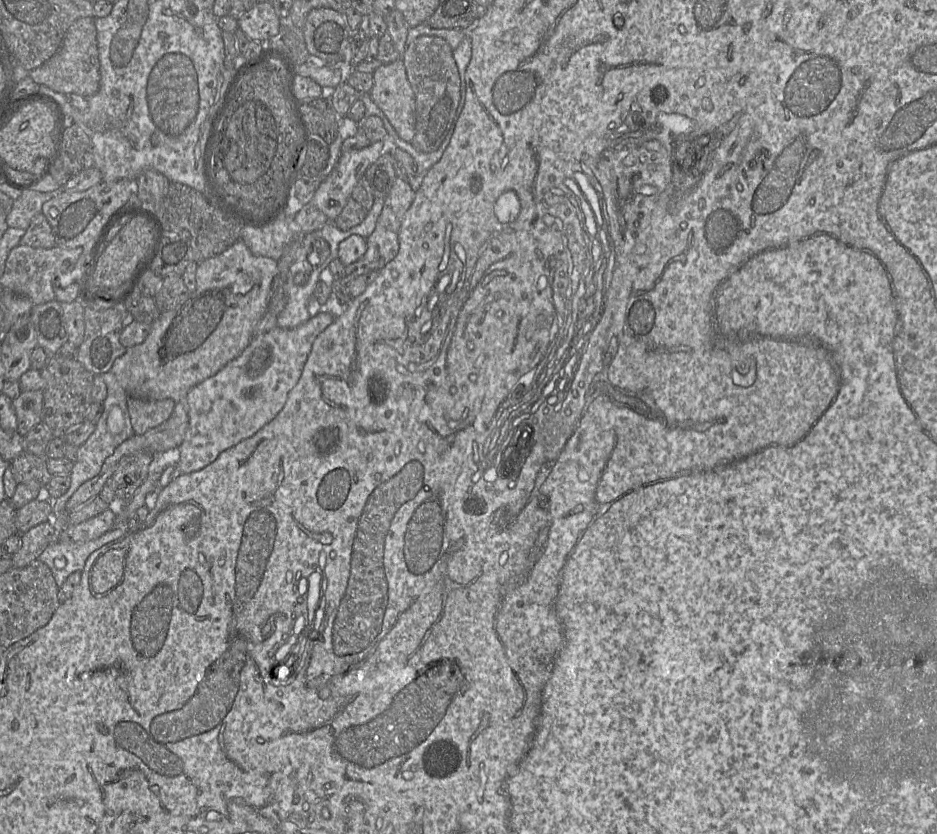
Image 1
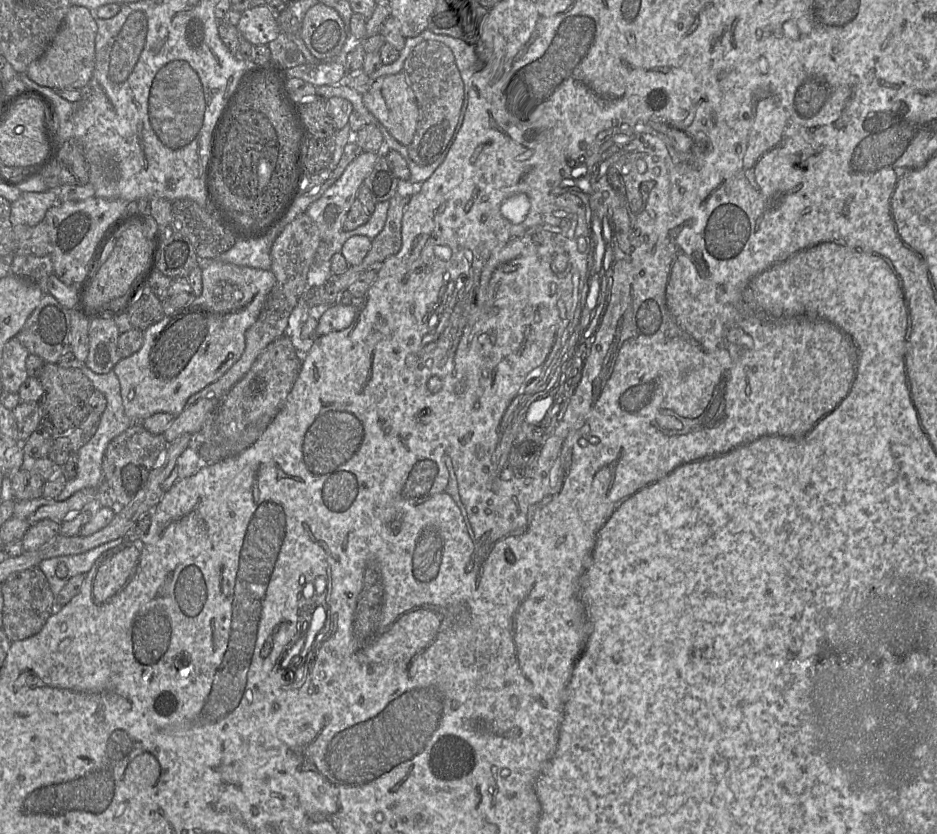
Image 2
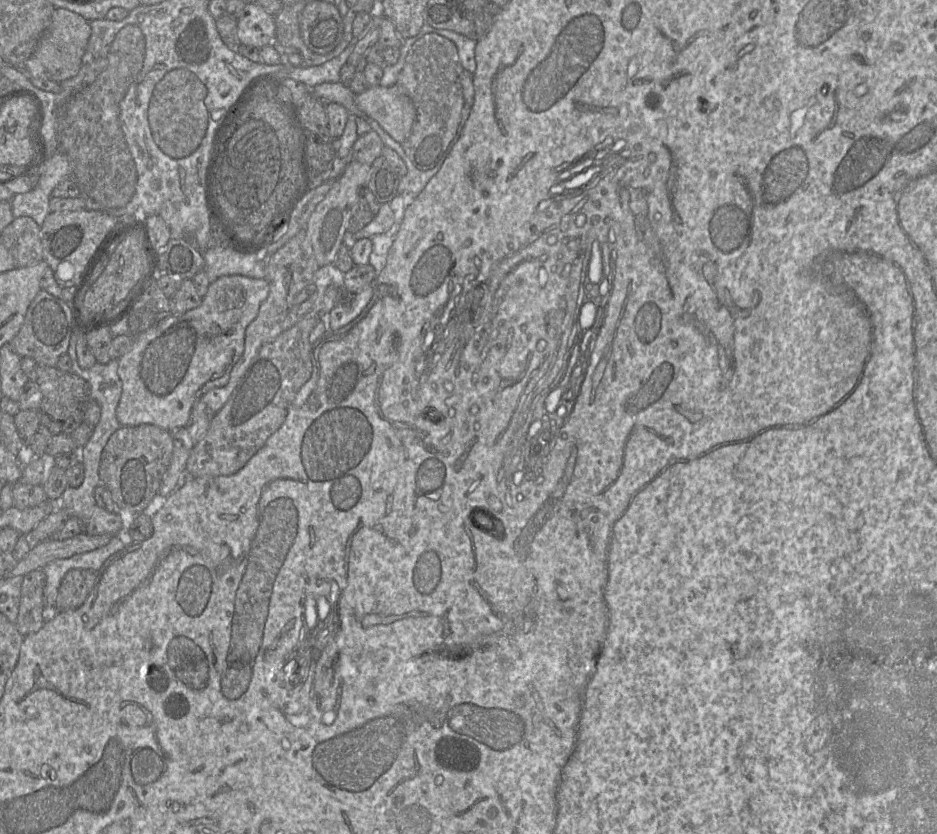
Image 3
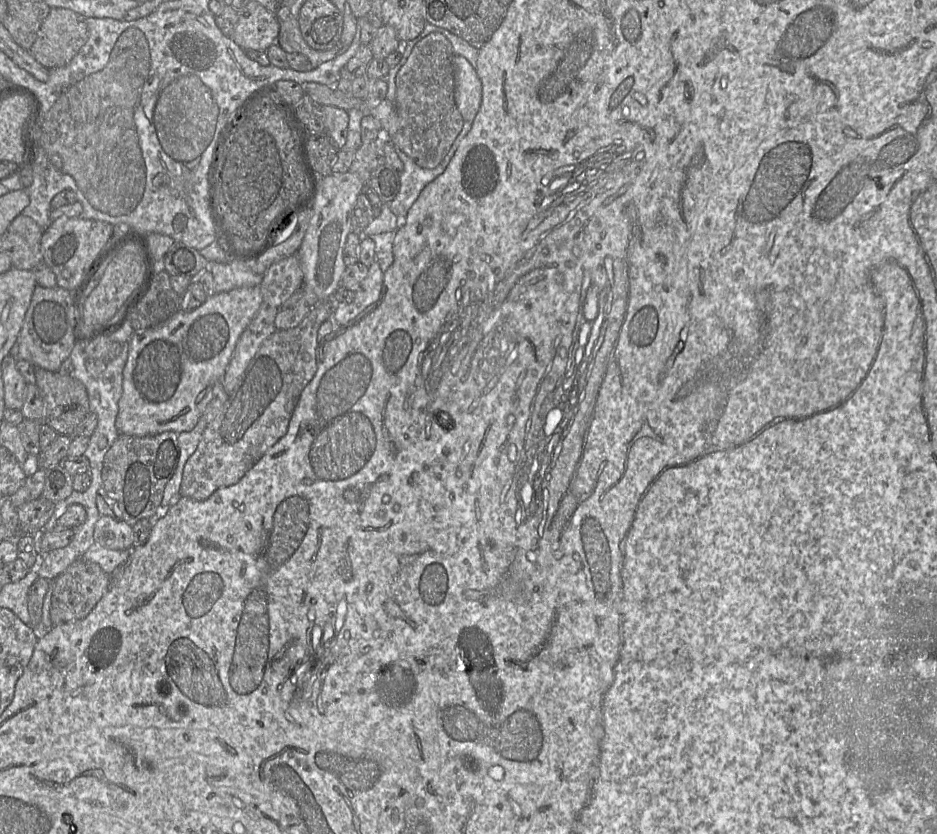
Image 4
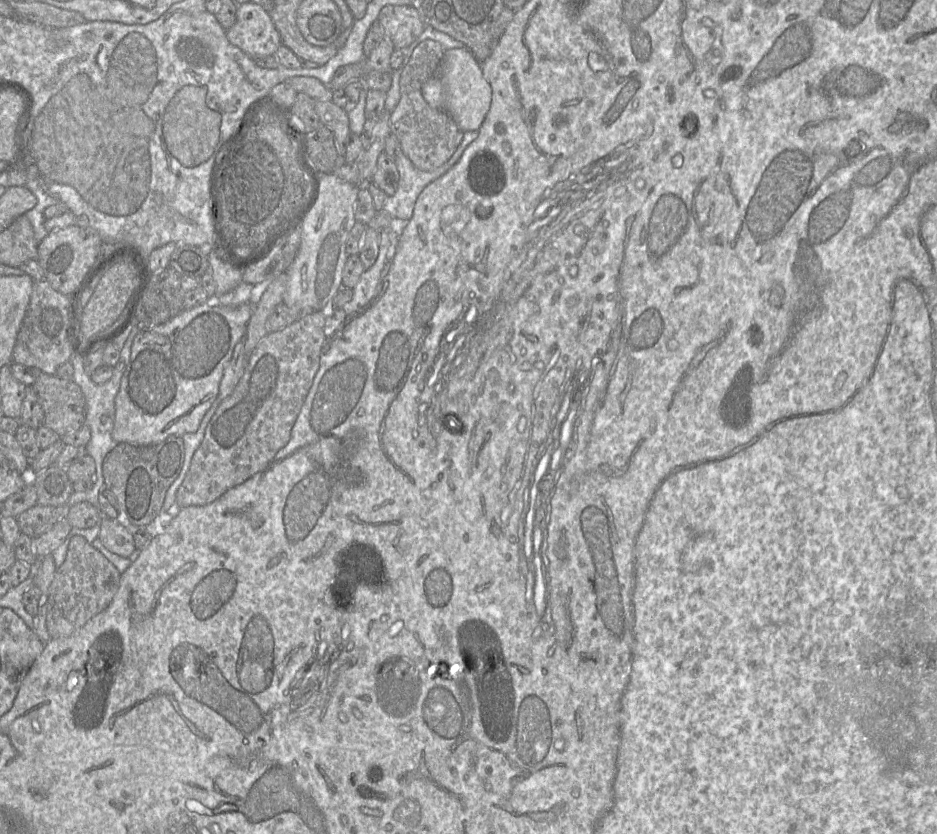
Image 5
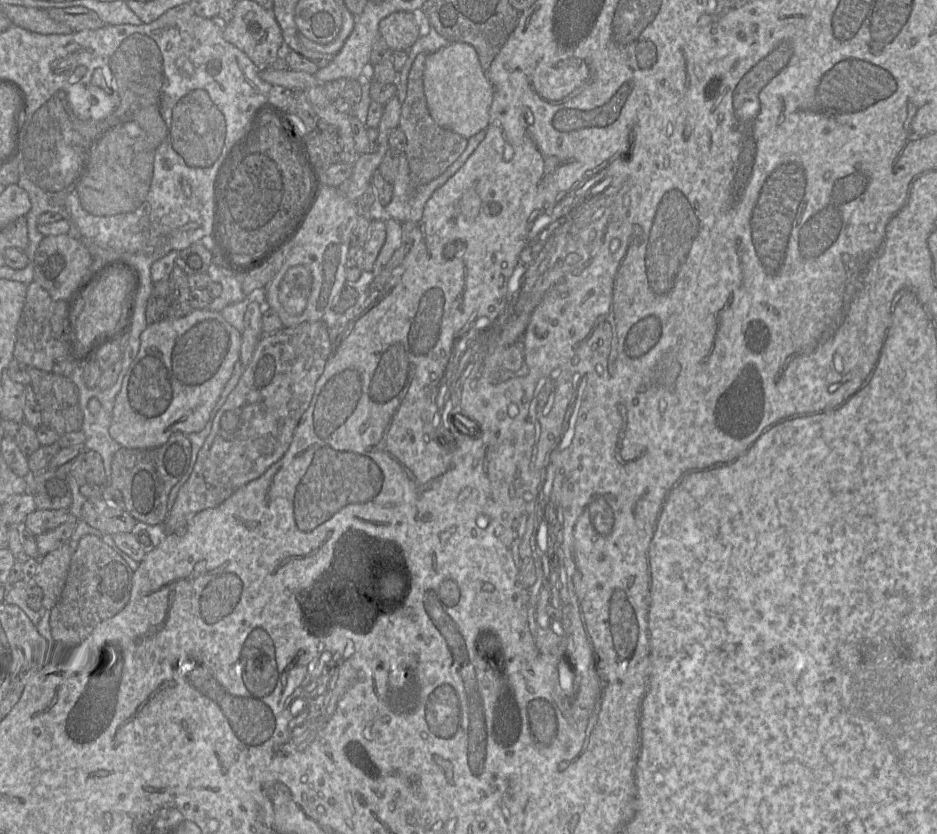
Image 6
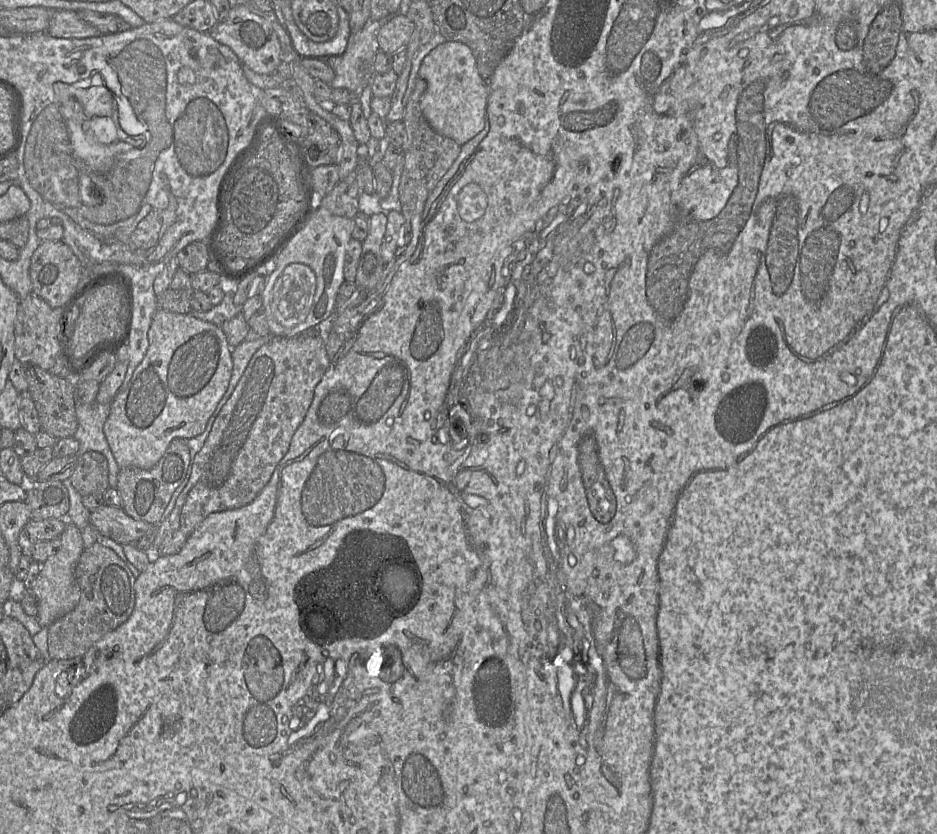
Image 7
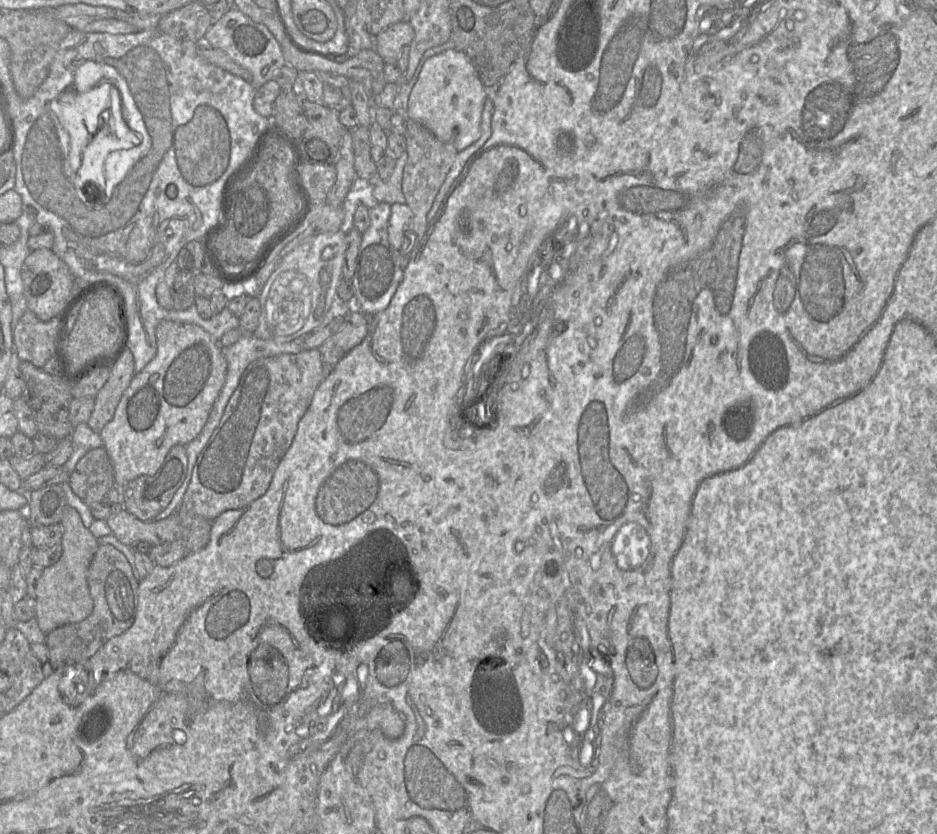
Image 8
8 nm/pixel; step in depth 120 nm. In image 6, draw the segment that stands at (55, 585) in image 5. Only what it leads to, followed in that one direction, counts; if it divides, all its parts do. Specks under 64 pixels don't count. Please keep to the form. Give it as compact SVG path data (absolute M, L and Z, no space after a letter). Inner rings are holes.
M95 535L83 536L74 552L71 553L65 583L59 599L49 611L46 625L46 638L49 649L70 650L78 646L101 622L118 614L130 598L133 572L120 562L121 556Z

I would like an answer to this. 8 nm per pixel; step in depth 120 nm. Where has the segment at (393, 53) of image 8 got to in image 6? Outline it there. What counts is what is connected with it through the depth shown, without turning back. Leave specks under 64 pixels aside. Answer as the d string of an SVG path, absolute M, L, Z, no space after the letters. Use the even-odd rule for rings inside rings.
M397 11L379 23L379 35L391 51L408 51L420 37L420 16L414 12Z

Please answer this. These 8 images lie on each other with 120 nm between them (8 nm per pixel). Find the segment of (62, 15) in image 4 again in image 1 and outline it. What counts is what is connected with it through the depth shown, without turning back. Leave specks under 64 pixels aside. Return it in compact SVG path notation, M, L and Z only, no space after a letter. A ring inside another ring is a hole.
M94 17L76 20L67 30L59 50L43 65L29 72L39 84L61 94L78 94L89 98L100 87L100 61Z

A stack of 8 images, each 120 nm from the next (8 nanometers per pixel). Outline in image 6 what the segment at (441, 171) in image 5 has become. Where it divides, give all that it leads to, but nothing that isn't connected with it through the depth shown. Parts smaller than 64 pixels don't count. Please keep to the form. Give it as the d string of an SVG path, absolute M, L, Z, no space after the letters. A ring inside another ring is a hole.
M487 129L478 132L467 139L467 145L458 159L450 165L439 177L425 185L415 185L410 177L408 160L404 153L400 157L396 177L393 182L393 193L385 211L390 218L400 223L418 223L423 215L426 202L432 194L453 176L484 140Z

